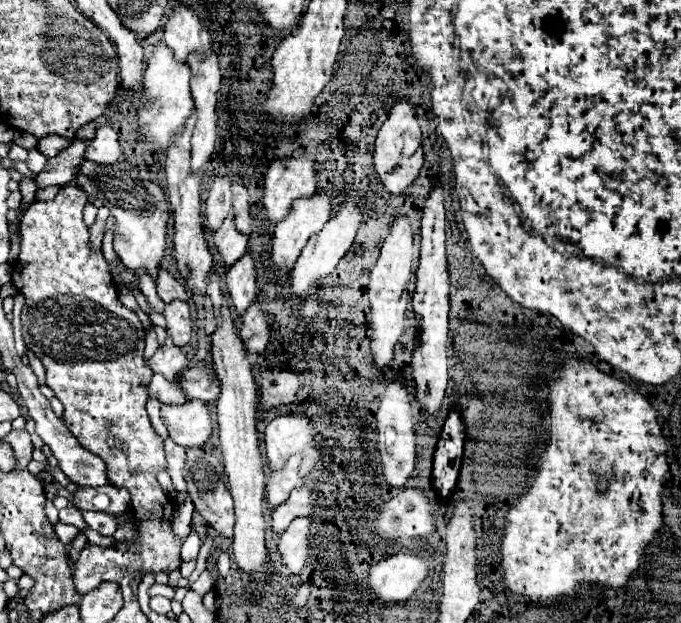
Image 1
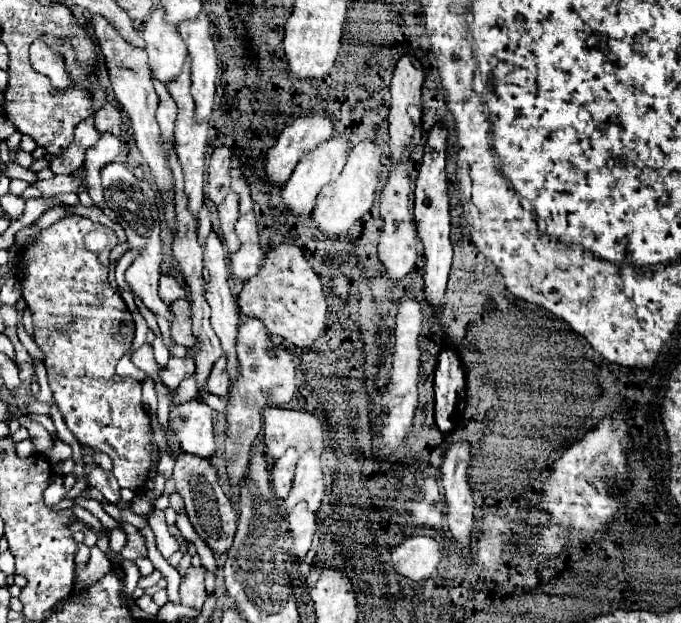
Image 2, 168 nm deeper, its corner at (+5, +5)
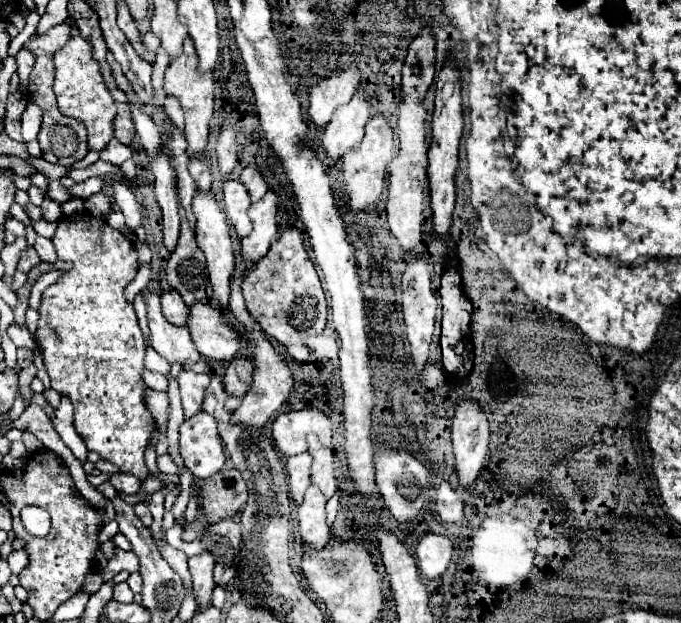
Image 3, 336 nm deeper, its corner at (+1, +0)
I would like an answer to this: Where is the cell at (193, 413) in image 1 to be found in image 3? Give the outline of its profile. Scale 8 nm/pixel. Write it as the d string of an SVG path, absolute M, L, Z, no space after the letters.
M201 411L187 419L179 433L179 453L185 467L189 467L197 479L213 477L213 473L223 469L225 451L217 433L217 421L209 413Z

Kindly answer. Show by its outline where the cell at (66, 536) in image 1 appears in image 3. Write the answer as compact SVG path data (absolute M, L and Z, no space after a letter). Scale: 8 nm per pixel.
M115 549L115 557L107 563L105 569L101 569L101 577L103 577L103 581L111 581L123 569L127 569L129 573L139 571L139 557L133 551Z

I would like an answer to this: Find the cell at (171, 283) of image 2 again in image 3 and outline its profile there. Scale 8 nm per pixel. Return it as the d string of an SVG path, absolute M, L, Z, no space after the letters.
M173 289L163 291L163 295L161 295L161 311L163 311L165 319L169 319L169 323L173 323L177 327L183 327L187 323L189 309L181 301L181 295L177 291L173 291Z

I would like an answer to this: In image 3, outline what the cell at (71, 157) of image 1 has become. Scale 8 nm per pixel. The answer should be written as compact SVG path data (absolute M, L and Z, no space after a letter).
M67 19L67 23L71 25L71 39L55 53L57 73L53 89L59 101L59 111L65 113L65 117L83 121L89 133L89 149L101 151L115 137L113 133L113 119L117 115L115 99L103 81L99 63L93 59L89 41L79 35L79 29L73 19Z

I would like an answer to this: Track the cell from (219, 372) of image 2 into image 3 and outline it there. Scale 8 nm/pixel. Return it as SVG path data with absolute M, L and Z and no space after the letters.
M237 357L229 363L227 373L225 373L225 391L227 395L235 395L235 397L243 397L249 389L249 381L251 381L251 373L253 373L253 363L249 359Z

